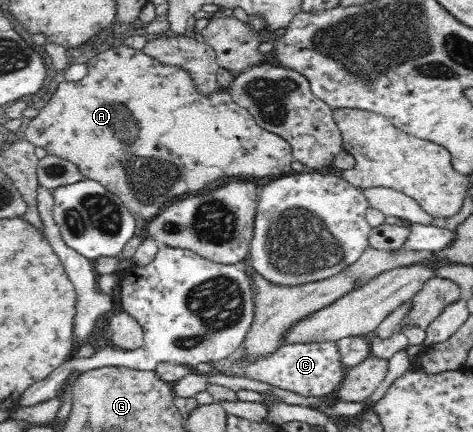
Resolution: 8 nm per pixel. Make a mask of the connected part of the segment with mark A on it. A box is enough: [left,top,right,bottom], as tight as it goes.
[24,45,296,220]

